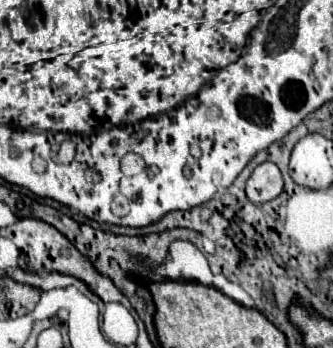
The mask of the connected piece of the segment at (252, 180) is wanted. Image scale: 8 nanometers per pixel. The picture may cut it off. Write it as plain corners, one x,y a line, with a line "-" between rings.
262,162
246,182
246,196
254,204
274,200
282,192
282,174
274,162

